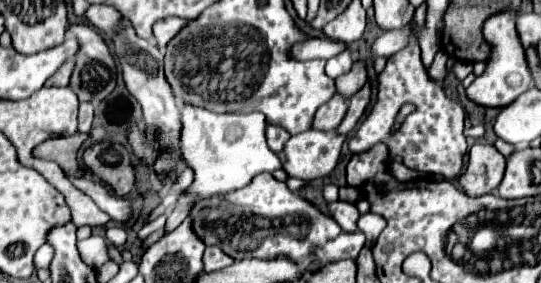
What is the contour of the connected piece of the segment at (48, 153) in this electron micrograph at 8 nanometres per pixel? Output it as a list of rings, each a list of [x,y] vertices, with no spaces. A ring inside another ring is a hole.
[[[74,134],[74,136],[58,136],[58,138],[50,138],[46,142],[42,142],[36,150],[34,156],[44,158],[44,160],[54,160],[62,166],[62,170],[72,172],[72,174],[80,174],[80,166],[78,166],[78,150],[80,146],[88,140],[88,134]]]

